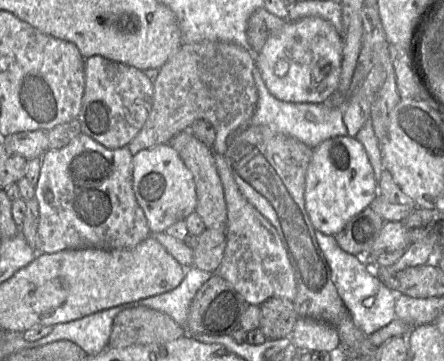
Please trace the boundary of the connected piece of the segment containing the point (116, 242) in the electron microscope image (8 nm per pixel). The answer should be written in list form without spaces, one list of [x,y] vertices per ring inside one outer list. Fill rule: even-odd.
[[[84,133],[60,149],[49,149],[41,158],[35,189],[39,205],[37,252],[130,249],[149,237],[148,221],[133,191],[132,160],[128,147],[108,149]]]

